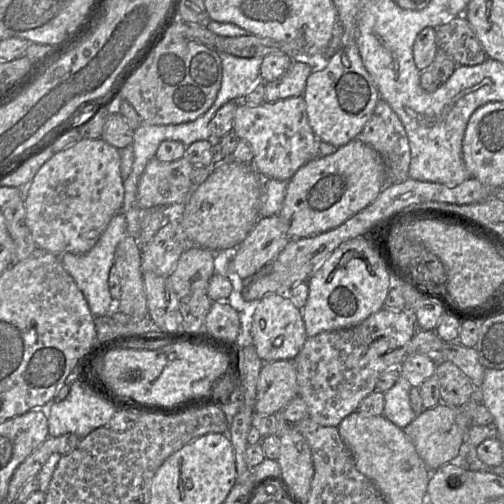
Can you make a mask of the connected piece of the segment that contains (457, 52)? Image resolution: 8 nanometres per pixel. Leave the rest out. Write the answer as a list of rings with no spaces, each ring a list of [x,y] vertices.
[[[457,16],[436,28],[437,48],[450,56],[457,66],[475,66],[487,55],[464,16]]]

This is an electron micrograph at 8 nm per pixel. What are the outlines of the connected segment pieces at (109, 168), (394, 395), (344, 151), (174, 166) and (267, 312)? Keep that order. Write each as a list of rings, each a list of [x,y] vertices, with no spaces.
[[[82,138],[42,165],[24,191],[27,226],[39,249],[62,255],[85,254],[94,247],[123,206],[120,165],[119,149],[102,138]]]
[[[400,375],[396,383],[383,393],[383,415],[401,429],[407,427],[417,416],[410,405],[411,388],[407,379]]]
[[[359,138],[338,147],[328,156],[318,156],[302,166],[287,182],[283,205],[278,213],[289,240],[311,237],[334,229],[370,205],[387,185],[387,169],[381,155]]]
[[[186,157],[171,162],[150,159],[138,184],[138,206],[141,209],[181,207],[194,188],[192,167]]]
[[[266,294],[259,300],[253,316],[251,334],[257,355],[264,363],[295,359],[307,339],[302,311],[291,299],[279,294]]]

